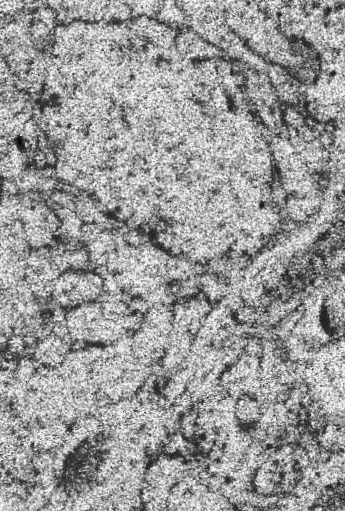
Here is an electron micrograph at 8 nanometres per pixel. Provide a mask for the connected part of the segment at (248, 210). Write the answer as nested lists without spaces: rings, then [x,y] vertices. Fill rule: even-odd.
[[[136,18],[136,20],[114,20],[114,22],[72,22],[66,26],[56,26],[54,34],[50,36],[50,46],[46,48],[46,72],[48,84],[42,96],[42,122],[44,134],[50,140],[58,140],[60,156],[58,156],[58,170],[60,180],[70,188],[78,190],[80,194],[90,194],[98,200],[98,206],[104,212],[120,216],[120,220],[128,226],[142,230],[142,234],[156,246],[182,256],[184,260],[200,260],[206,266],[208,276],[220,276],[232,268],[242,268],[246,260],[256,256],[268,240],[282,228],[282,214],[280,208],[274,204],[268,184],[274,178],[272,174],[272,158],[266,142],[260,138],[258,132],[258,118],[254,106],[246,92],[240,86],[238,76],[234,74],[232,66],[216,56],[212,60],[200,62],[186,62],[180,58],[176,48],[178,26],[160,22],[156,18]]]

